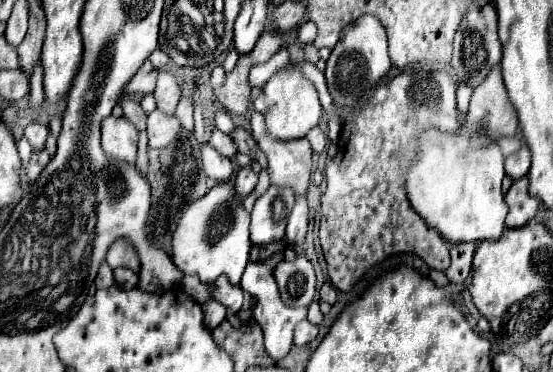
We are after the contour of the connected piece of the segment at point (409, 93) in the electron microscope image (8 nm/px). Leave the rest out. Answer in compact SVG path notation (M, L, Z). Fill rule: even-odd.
M445 70L431 72L401 72L389 82L383 82L375 88L375 94L369 98L361 110L345 114L345 124L341 130L343 142L343 160L339 170L327 170L327 190L321 196L321 246L327 260L327 270L331 284L337 290L351 292L351 288L361 280L361 276L383 262L391 254L417 254L429 268L447 270L449 268L449 246L447 242L429 228L423 218L411 208L411 202L405 192L405 176L411 164L417 136L429 128L443 132L459 130L459 110L457 110L457 82Z

